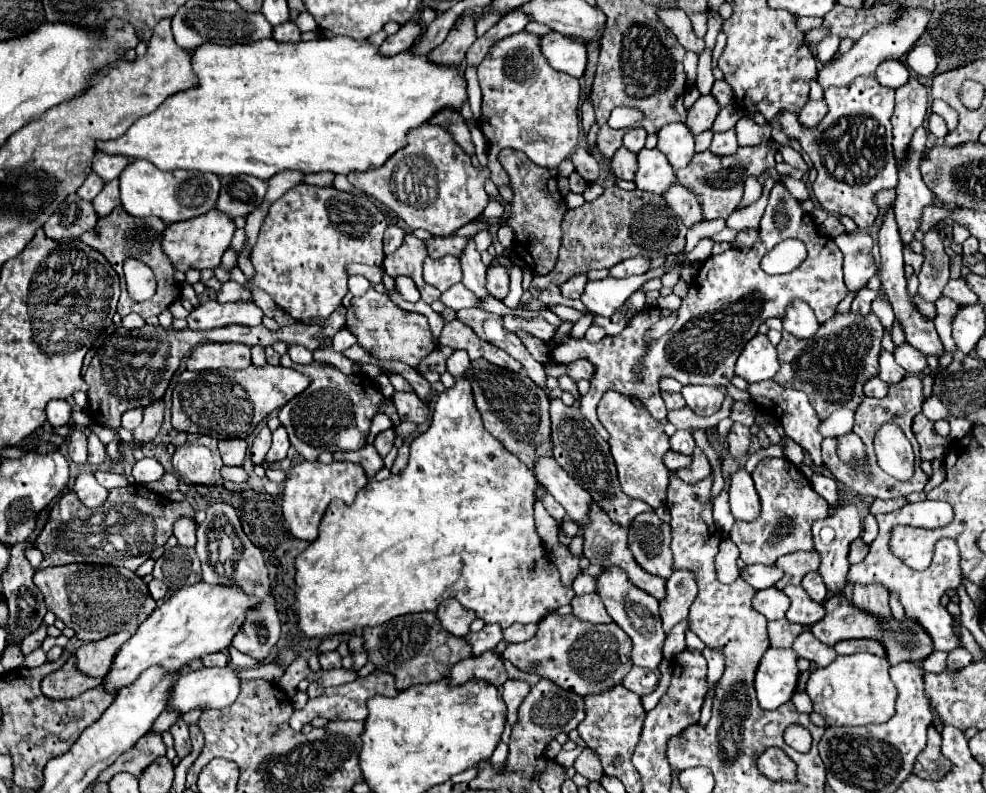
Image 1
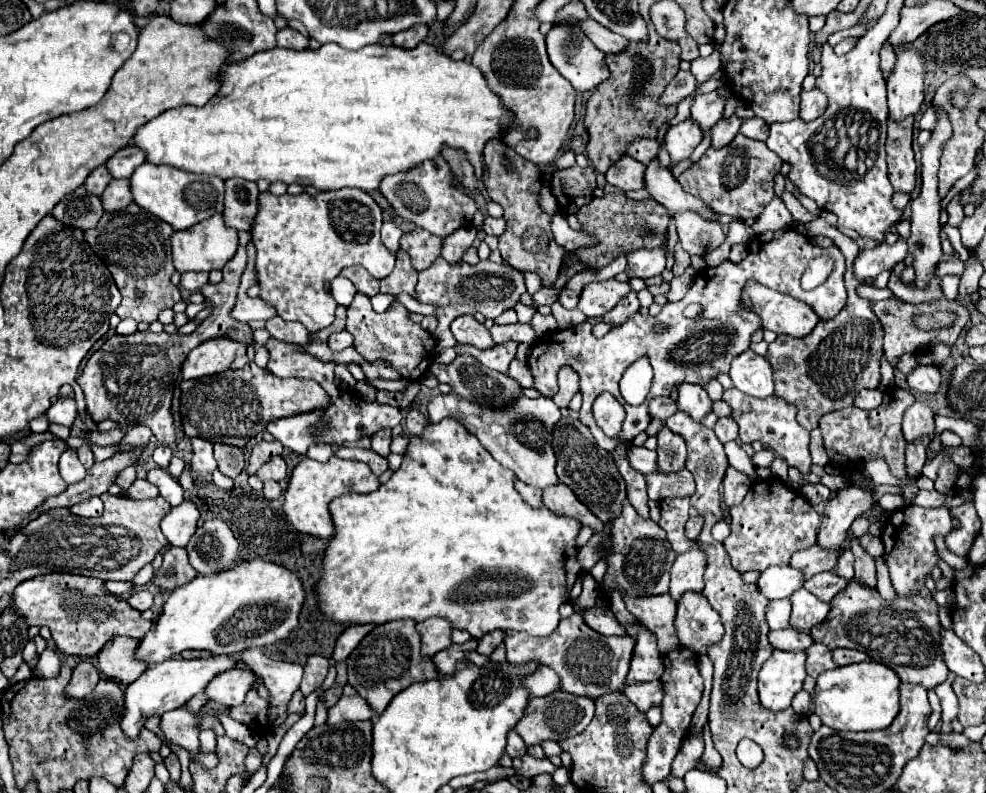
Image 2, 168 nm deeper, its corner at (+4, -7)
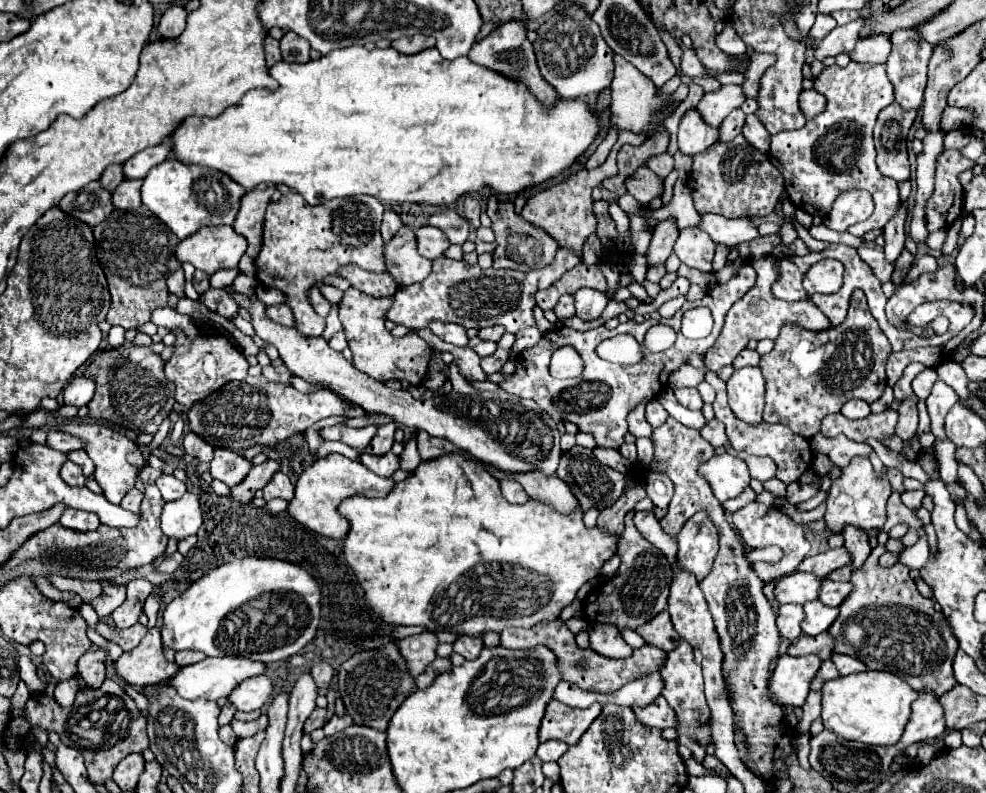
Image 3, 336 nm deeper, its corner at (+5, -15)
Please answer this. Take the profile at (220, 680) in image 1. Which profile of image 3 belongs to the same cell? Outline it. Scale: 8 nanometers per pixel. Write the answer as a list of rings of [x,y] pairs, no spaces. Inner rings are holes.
[[[252,676],[244,682],[240,682],[234,692],[230,692],[228,702],[236,706],[236,710],[252,712],[256,708],[262,708],[268,698],[272,696],[272,682],[268,676]]]

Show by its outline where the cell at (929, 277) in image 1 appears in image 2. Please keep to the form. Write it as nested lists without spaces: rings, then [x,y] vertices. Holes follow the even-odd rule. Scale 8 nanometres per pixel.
[[[931,104],[937,112],[937,124],[935,128],[931,130],[931,138],[927,144],[921,146],[921,192],[919,196],[911,202],[911,236],[907,238],[907,244],[909,244],[909,254],[915,256],[915,270],[917,270],[917,282],[915,286],[923,288],[927,286],[927,280],[933,278],[933,272],[935,272],[935,264],[941,260],[943,252],[941,252],[941,240],[939,240],[939,232],[941,232],[941,226],[939,226],[939,196],[937,196],[937,170],[939,170],[939,158],[941,158],[941,150],[945,146],[945,142],[951,138],[953,134],[953,128],[951,128],[951,122],[949,122],[949,116],[947,112],[943,112],[943,108],[939,108],[937,104]]]

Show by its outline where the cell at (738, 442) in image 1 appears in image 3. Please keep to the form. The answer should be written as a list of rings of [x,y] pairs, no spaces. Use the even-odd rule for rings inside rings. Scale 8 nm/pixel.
[[[710,420],[702,430],[700,434],[714,446],[714,448],[720,448],[728,442],[728,436],[726,436],[726,430],[724,430],[724,424],[720,420]]]

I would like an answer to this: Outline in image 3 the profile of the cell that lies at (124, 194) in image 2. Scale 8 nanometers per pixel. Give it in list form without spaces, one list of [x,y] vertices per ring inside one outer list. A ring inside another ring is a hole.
[[[124,180],[118,184],[118,188],[112,192],[112,206],[116,210],[134,210],[140,202],[140,186],[142,180]]]

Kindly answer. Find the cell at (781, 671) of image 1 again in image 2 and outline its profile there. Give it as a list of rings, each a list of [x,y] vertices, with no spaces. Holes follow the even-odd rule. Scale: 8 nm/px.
[[[775,650],[771,654],[771,658],[761,666],[759,672],[759,698],[761,704],[769,710],[785,710],[791,706],[793,696],[801,690],[807,672],[805,672],[805,658],[807,652],[799,650],[799,652],[783,652],[783,650]]]

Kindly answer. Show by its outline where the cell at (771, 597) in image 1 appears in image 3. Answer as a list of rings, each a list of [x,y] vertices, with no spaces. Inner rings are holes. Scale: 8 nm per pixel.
[[[798,604],[780,606],[778,618],[776,618],[780,636],[794,642],[800,636],[800,622],[802,622],[802,606],[798,606]]]

